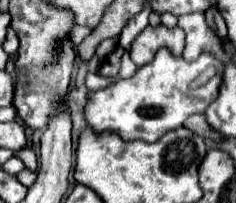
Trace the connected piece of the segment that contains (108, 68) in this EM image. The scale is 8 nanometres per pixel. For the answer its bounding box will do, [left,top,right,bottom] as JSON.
[98,44,126,78]

